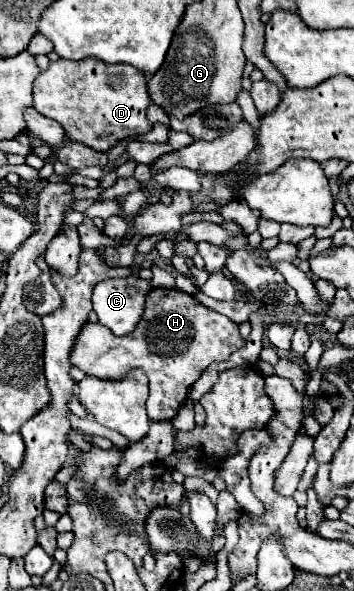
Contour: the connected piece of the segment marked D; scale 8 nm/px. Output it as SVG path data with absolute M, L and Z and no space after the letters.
M85 58L77 62L73 60L51 62L49 68L41 72L33 84L33 108L39 114L59 122L69 140L81 142L99 152L107 152L121 138L149 132L153 128L153 124L147 120L149 102L151 98L147 92L147 76L143 72L139 72L129 64L105 64L97 58Z

